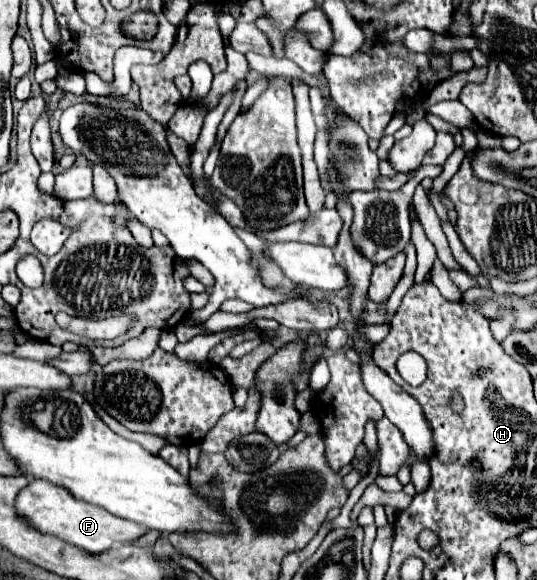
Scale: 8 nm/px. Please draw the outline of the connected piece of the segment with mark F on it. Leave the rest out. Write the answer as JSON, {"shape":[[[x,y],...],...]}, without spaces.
{"shape":[[[30,480],[30,484],[18,492],[16,512],[36,532],[42,532],[46,536],[56,536],[72,546],[86,548],[88,552],[104,552],[108,548],[136,540],[146,532],[136,522],[118,518],[100,506],[92,506],[88,502],[76,500],[66,488],[60,488],[46,480]]]}

